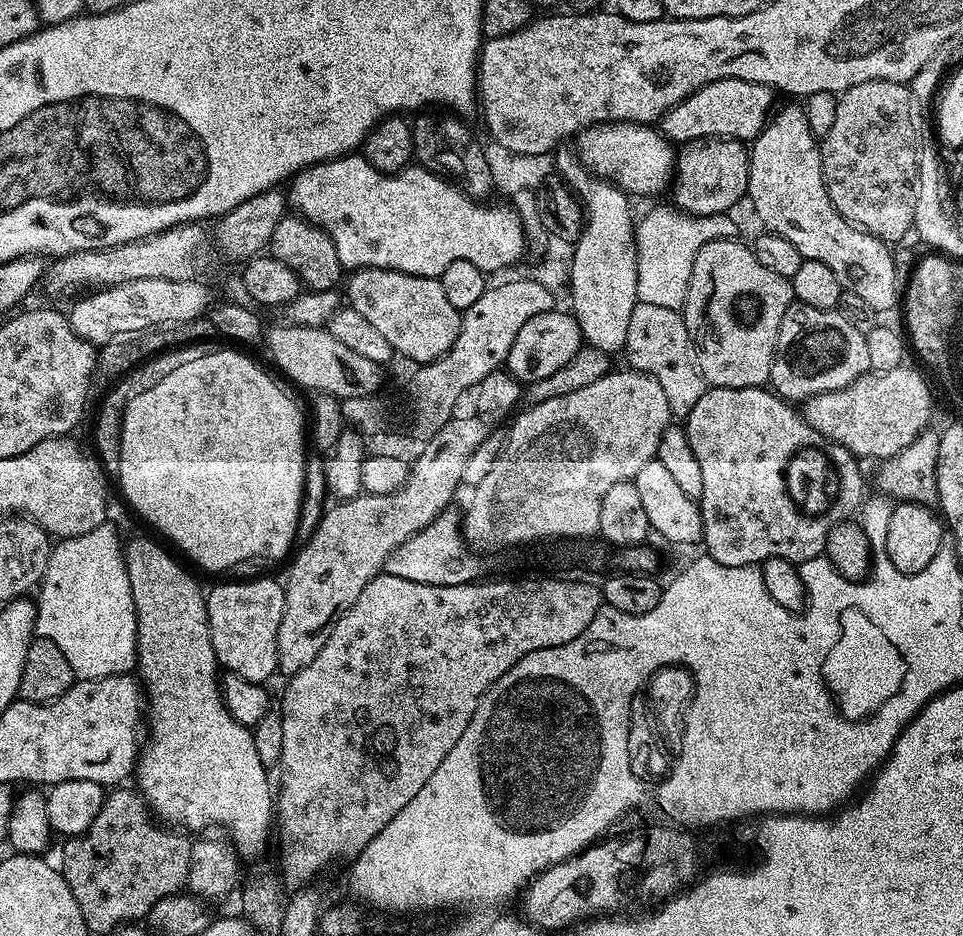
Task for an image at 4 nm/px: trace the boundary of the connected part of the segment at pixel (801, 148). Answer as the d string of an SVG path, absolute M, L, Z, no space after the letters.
M788 102L785 108L777 107L773 111L769 121L755 140L751 141L748 161L750 162L750 174L748 175L748 195L754 200L755 209L758 210L759 217L765 223L767 231L778 234L782 238L786 238L786 242L790 242L794 246L798 246L798 254L802 254L806 260L817 260L818 262L826 262L826 266L830 266L830 270L834 270L834 274L838 274L838 282L841 289L858 294L858 298L866 301L866 306L870 306L877 314L884 314L887 308L897 307L898 297L900 296L896 287L894 287L895 266L893 249L884 241L879 240L876 236L871 236L869 232L865 232L862 228L855 228L850 222L846 222L842 218L842 214L838 214L838 210L834 210L834 206L828 197L828 191L824 185L824 175L822 174L822 162L820 161L820 145L818 137L810 130L810 122L806 122L806 114L803 107L796 102Z

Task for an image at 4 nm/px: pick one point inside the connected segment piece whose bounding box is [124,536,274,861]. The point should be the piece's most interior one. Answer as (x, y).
(199, 767)

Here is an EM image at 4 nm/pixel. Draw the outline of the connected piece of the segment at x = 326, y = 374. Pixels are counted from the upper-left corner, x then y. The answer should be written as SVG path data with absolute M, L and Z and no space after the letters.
M279 322L272 329L265 331L262 344L268 347L274 363L280 367L284 376L289 376L300 388L309 388L312 394L328 392L337 400L359 396L375 396L384 384L385 365L370 362L363 354L349 350L345 344L338 342L327 327L298 326L287 322Z

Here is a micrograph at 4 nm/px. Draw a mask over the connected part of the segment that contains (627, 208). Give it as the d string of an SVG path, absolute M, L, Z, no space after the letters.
M559 152L555 153L555 171L584 206L584 229L576 239L570 279L570 311L580 324L580 335L587 347L619 353L627 340L630 314L639 294L633 201L611 179L589 170L581 157L579 160L572 152Z

